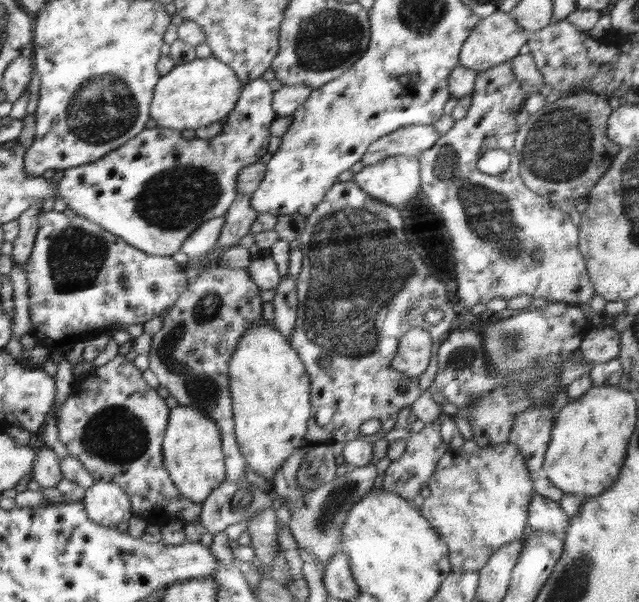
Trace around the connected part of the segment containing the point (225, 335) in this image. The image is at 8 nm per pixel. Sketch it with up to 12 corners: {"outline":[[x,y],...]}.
{"outline":[[246,268],[187,284],[153,334],[148,369],[218,426],[225,480],[247,462],[228,364],[263,318]]}

